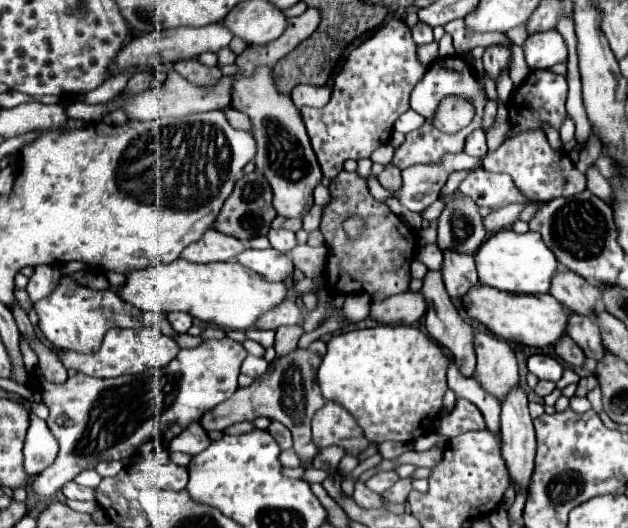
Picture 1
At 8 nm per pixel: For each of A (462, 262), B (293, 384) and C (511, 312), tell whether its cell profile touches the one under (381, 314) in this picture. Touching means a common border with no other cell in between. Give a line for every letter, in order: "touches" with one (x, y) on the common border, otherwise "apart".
A: apart
B: apart
C: apart

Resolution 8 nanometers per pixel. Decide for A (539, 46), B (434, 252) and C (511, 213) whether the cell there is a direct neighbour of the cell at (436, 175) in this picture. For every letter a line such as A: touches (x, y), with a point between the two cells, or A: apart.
A: apart
B: apart
C: apart

